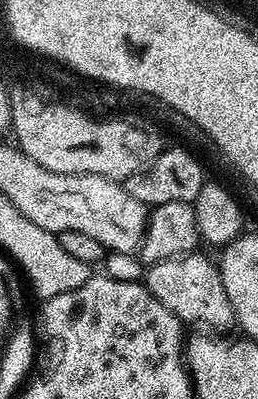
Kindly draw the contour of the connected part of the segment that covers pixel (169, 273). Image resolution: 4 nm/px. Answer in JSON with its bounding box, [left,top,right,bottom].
[146,253,236,332]

